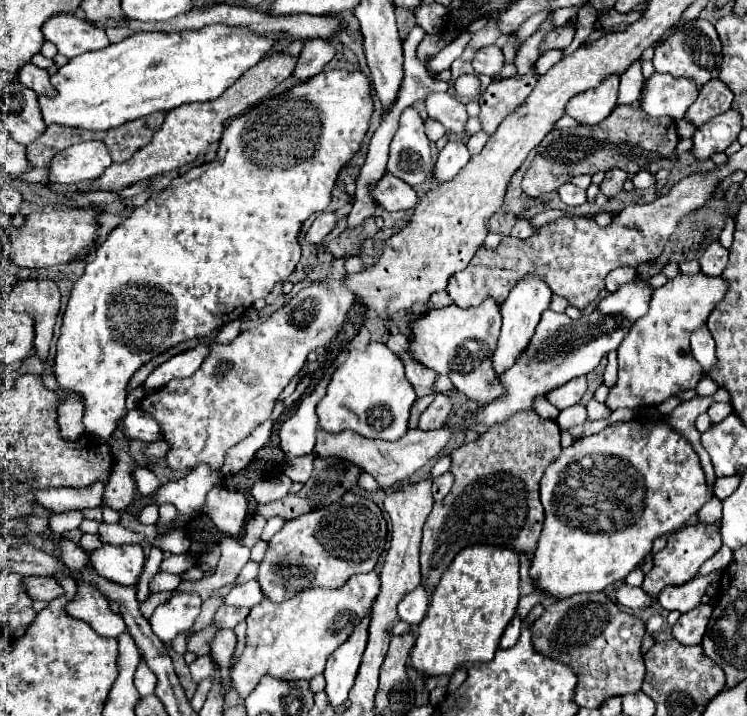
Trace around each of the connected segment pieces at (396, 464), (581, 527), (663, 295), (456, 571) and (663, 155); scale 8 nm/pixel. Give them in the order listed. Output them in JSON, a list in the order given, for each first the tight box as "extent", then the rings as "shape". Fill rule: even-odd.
[{"extent":[315,427,449,489],"shape":[[[449,427],[445,429],[435,429],[435,431],[421,431],[421,429],[409,429],[399,441],[389,443],[389,441],[375,441],[375,439],[365,439],[357,435],[355,431],[341,431],[337,435],[319,431],[317,433],[317,443],[315,443],[315,453],[319,457],[339,457],[343,461],[351,461],[357,465],[361,471],[373,475],[379,483],[379,489],[391,489],[403,479],[411,477],[417,469],[421,469],[425,463],[429,463],[449,441]]]},{"extent":[529,419,709,599],"shape":[[[633,419],[607,425],[599,433],[577,439],[563,449],[559,459],[545,471],[541,479],[545,521],[529,575],[539,591],[555,599],[567,599],[575,593],[595,593],[607,585],[623,583],[645,555],[651,553],[653,539],[681,529],[709,499],[699,455],[683,435],[671,429],[667,419]]]},{"extent":[605,273,727,409],"shape":[[[703,273],[677,275],[663,287],[655,289],[649,303],[649,313],[631,327],[623,343],[617,347],[619,379],[617,385],[609,391],[605,405],[609,409],[659,405],[679,391],[695,389],[703,377],[703,369],[691,353],[689,335],[693,329],[705,323],[711,309],[723,299],[725,293],[727,283],[721,277],[707,277]]]},{"extent":[411,545,519,677],"shape":[[[469,545],[457,553],[453,563],[443,571],[441,581],[429,601],[429,611],[419,623],[417,641],[411,649],[411,665],[425,677],[453,675],[459,667],[471,667],[475,661],[491,661],[499,639],[513,619],[519,601],[519,555],[509,547]]]},{"extent":[521,103,679,197],"shape":[[[637,103],[619,105],[599,125],[579,125],[573,129],[553,129],[547,133],[547,137],[537,145],[537,155],[527,169],[521,187],[529,197],[539,197],[559,189],[561,185],[569,183],[571,177],[581,173],[593,175],[613,167],[619,167],[631,175],[643,169],[651,173],[657,173],[661,167],[673,169],[677,163],[677,141],[679,137],[675,131],[675,121],[667,117],[647,117]]]}]

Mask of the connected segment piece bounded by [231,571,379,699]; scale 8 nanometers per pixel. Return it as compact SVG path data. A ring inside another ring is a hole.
M375 571L355 575L341 589L307 589L295 597L273 603L263 599L247 617L247 641L243 653L237 657L231 669L233 689L245 699L255 689L261 677L269 675L281 681L313 679L323 673L327 657L347 641L351 629L359 623L363 613L369 611L373 599L379 593L379 575Z

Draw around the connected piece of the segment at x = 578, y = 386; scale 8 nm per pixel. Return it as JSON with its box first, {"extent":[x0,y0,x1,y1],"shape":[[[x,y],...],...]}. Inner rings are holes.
{"extent":[545,377,587,409],"shape":[[[575,377],[575,381],[569,381],[567,385],[561,385],[559,389],[551,389],[551,393],[547,393],[545,399],[551,405],[555,405],[557,409],[567,409],[567,407],[579,403],[579,399],[583,397],[585,391],[587,391],[585,377]]]}

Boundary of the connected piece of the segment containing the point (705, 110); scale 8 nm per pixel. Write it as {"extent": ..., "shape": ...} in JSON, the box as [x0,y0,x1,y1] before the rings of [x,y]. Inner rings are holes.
{"extent":[683,79,731,127],"shape":[[[715,79],[703,85],[703,89],[699,91],[699,97],[687,109],[683,119],[695,127],[701,127],[711,117],[717,117],[719,113],[725,113],[729,109],[731,109],[731,91],[727,89],[727,85]]]}

